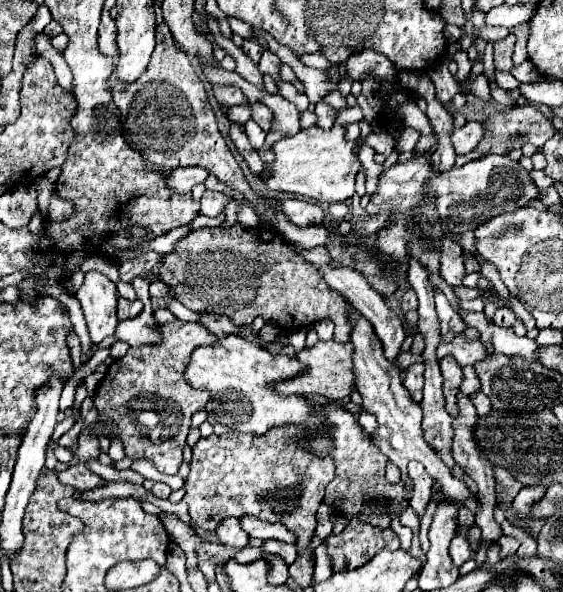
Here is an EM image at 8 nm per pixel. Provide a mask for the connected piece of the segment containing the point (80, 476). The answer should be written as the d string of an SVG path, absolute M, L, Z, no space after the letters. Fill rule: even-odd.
M76 463L76 465L68 467L66 471L58 473L58 478L64 485L72 485L78 491L88 491L88 489L106 485L106 481L100 479L96 473L92 473L84 463Z

